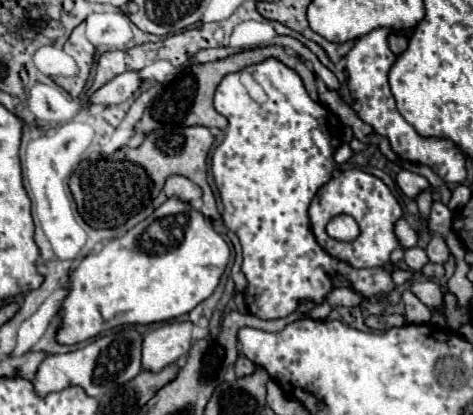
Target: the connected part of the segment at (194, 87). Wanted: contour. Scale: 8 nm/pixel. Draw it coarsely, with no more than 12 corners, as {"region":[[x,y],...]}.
{"region":[[282,46],[190,64],[154,102],[152,118],[178,126],[228,126],[214,106],[226,74],[266,58],[292,68],[318,100],[314,74]]}

